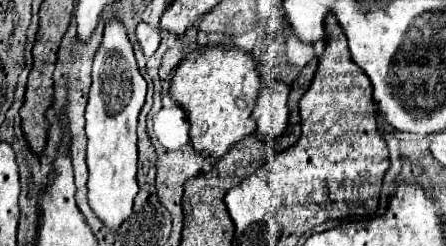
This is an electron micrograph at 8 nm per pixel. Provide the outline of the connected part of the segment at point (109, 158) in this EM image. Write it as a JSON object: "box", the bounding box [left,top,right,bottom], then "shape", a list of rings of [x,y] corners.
{"box":[85,21,147,229],"shape":[[[119,21],[105,27],[101,47],[93,63],[93,85],[85,111],[87,133],[87,165],[89,165],[89,205],[107,229],[119,229],[133,213],[137,185],[137,117],[145,103],[147,83],[137,69],[133,45]]]}

